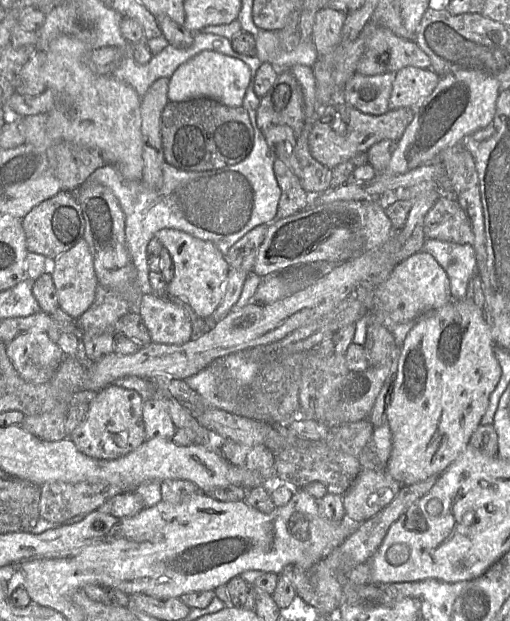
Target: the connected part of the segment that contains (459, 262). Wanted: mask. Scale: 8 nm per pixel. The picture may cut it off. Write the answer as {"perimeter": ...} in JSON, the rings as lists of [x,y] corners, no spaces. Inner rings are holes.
{"perimeter":[[[426,239],[422,249],[433,256],[446,272],[450,282],[451,298],[465,299],[469,281],[477,275],[477,261],[473,246]]]}

